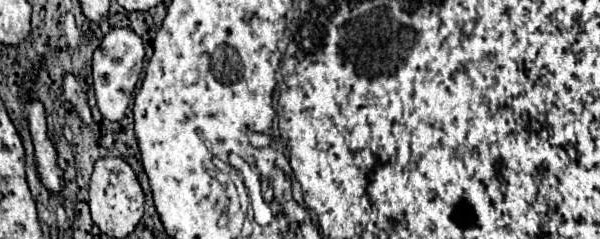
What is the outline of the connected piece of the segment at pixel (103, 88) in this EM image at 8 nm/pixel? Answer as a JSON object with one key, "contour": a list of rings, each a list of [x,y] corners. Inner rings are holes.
{"contour":[[[113,28],[101,40],[99,48],[93,52],[93,90],[99,112],[107,120],[121,120],[133,98],[133,90],[139,82],[143,70],[145,46],[143,40],[131,28]]]}

